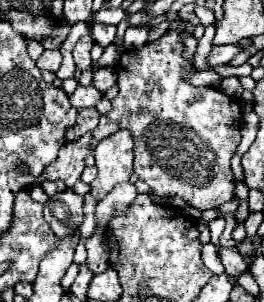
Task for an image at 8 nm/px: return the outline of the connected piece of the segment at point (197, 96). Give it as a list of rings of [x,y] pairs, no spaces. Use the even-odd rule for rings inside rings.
[[[182,28],[170,30],[156,42],[144,44],[142,48],[134,48],[122,54],[120,64],[116,66],[120,92],[112,100],[110,112],[100,116],[100,124],[96,126],[96,130],[88,132],[76,142],[64,144],[54,164],[46,168],[46,176],[42,176],[42,180],[64,180],[64,184],[72,188],[84,170],[84,158],[90,152],[94,152],[96,144],[102,138],[110,136],[110,132],[116,132],[118,128],[128,128],[136,144],[134,146],[134,172],[158,196],[178,196],[198,210],[212,210],[234,198],[234,174],[230,170],[230,158],[236,154],[236,148],[240,144],[238,124],[242,120],[242,108],[234,98],[226,96],[218,88],[212,88],[212,86],[196,88],[182,80],[182,74],[192,74],[192,64],[182,58],[180,32]]]

